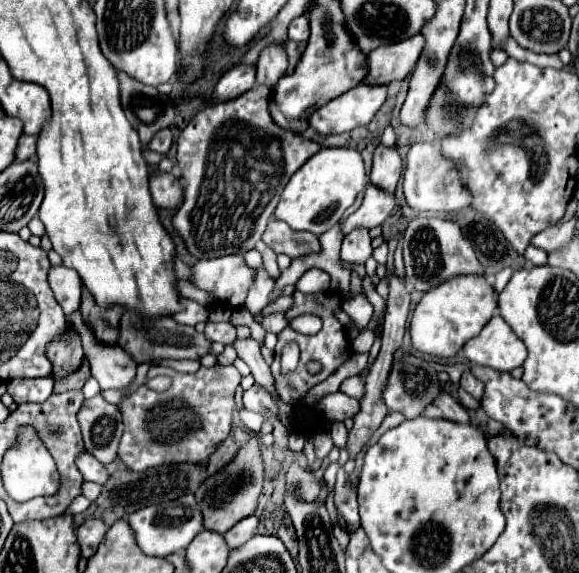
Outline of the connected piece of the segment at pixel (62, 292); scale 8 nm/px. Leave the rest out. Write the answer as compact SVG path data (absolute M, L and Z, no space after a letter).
M52 267L50 271L50 287L56 295L56 301L62 305L66 319L70 319L72 311L78 311L82 299L82 279L76 269L70 267Z

